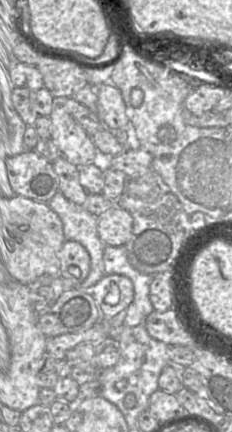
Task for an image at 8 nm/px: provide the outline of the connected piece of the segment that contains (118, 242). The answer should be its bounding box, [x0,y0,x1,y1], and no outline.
[98,206,132,246]

